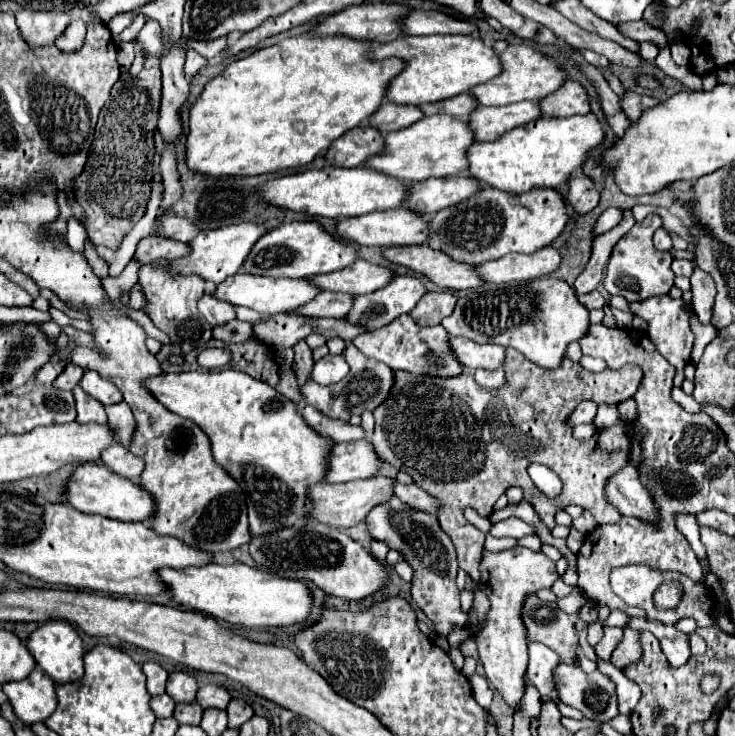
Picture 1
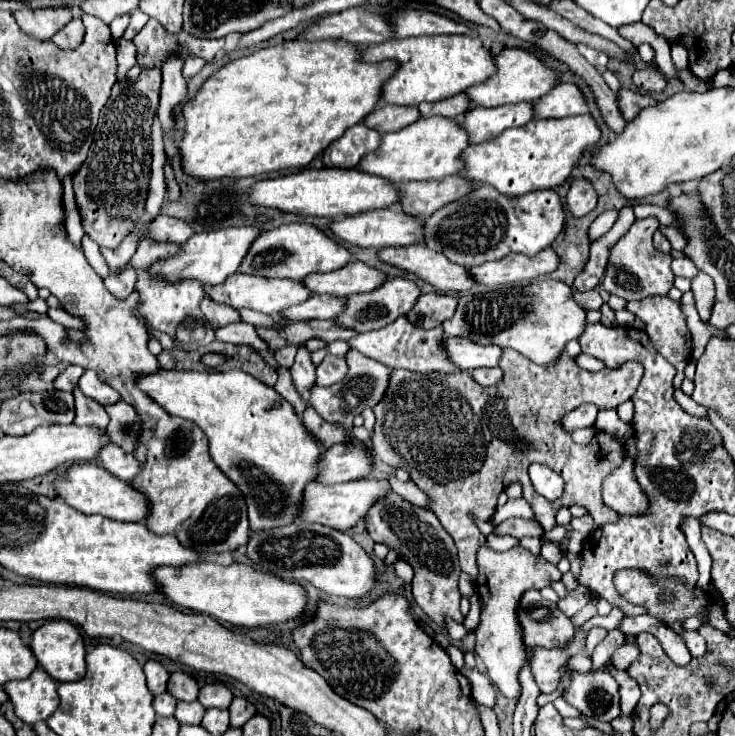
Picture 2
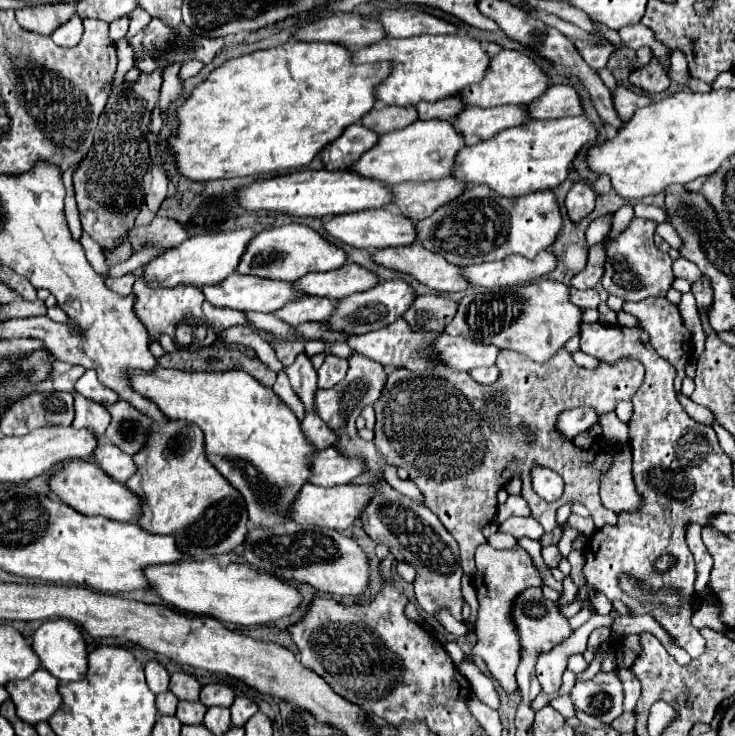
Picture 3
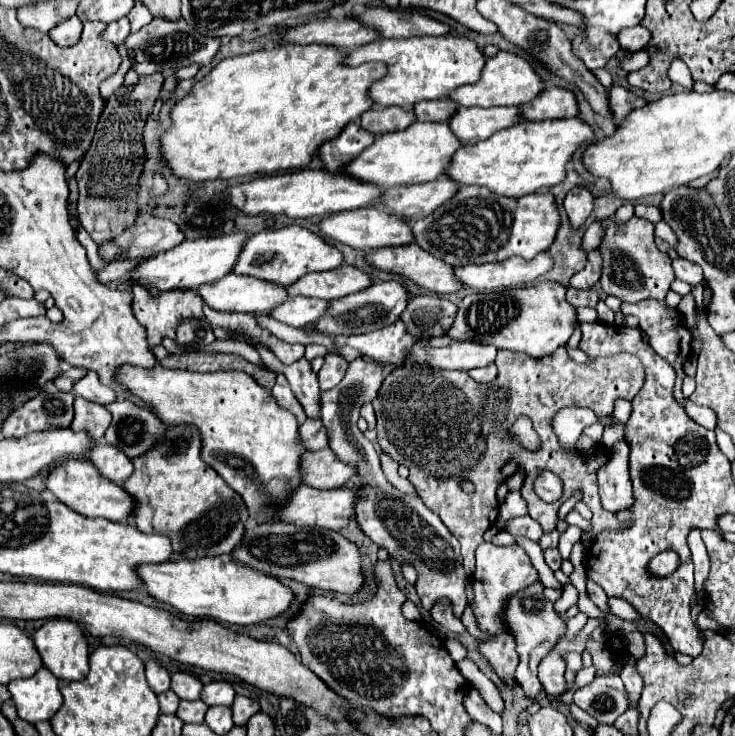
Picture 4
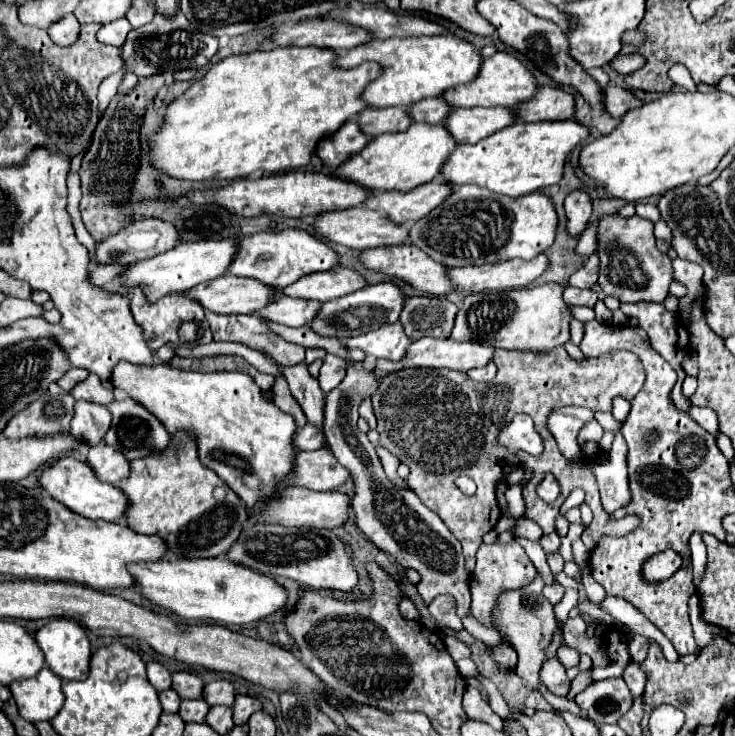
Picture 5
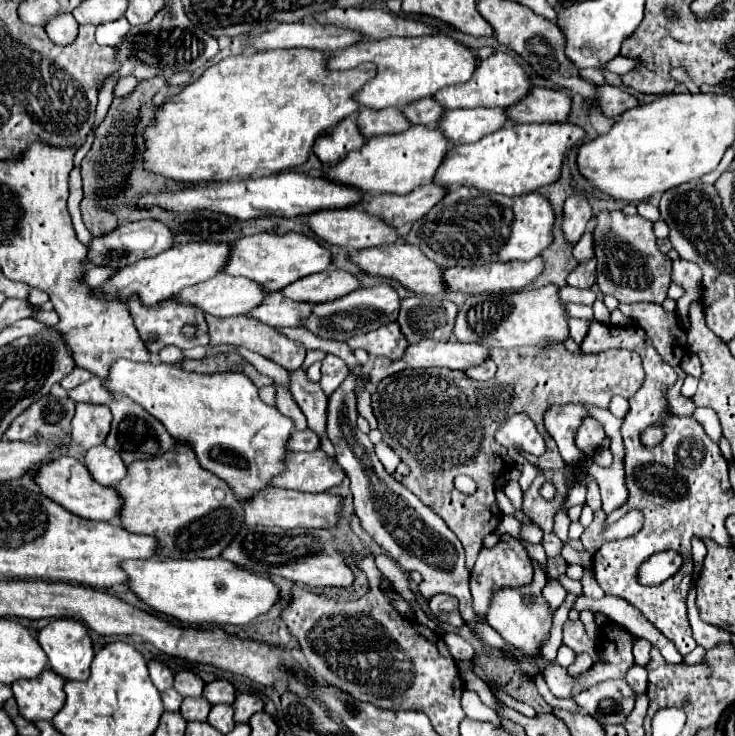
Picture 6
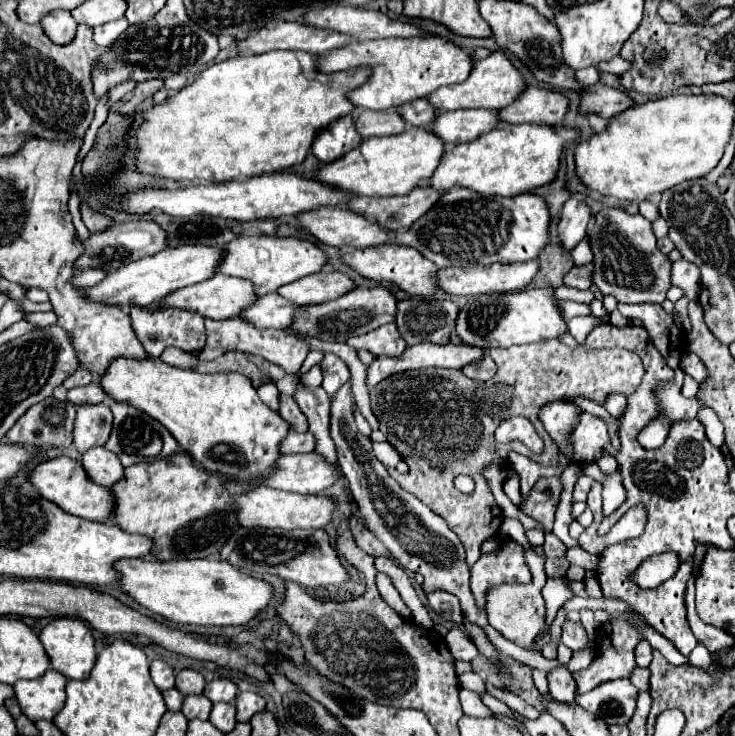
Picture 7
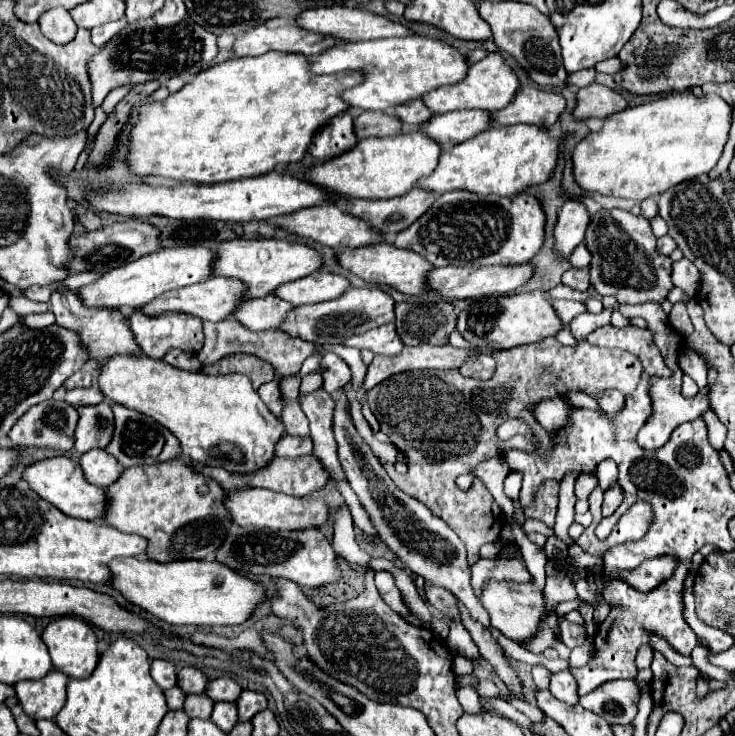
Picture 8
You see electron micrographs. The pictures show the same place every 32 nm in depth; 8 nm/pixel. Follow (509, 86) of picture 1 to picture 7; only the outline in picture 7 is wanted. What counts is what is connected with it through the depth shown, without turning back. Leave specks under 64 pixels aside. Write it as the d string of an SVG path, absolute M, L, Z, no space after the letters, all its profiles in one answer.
M496 50L488 58L478 60L474 64L472 76L466 82L438 88L436 92L432 92L428 96L428 100L442 112L458 110L458 108L496 108L496 110L502 110L508 104L512 104L514 100L518 100L518 96L520 96L520 92L524 92L524 88L526 88L526 82L524 82L522 72L510 62L510 58L502 50Z

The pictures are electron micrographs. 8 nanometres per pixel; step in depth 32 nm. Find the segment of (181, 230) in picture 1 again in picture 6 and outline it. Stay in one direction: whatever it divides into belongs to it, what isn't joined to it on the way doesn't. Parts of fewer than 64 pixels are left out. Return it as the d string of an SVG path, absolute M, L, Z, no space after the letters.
M140 220L140 222L128 222L118 226L114 232L100 236L100 238L92 238L92 246L88 250L88 262L96 264L96 266L112 266L112 268L124 268L128 264L134 264L142 258L150 258L156 256L168 248L174 246L172 240L172 230L158 222L158 220Z

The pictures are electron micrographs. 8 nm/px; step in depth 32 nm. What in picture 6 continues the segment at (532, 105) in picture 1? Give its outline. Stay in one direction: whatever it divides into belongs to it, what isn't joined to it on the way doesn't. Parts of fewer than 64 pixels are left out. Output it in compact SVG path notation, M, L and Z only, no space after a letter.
M470 108L470 110L448 110L442 120L440 128L452 144L466 144L476 142L490 132L500 130L506 126L508 116L502 108Z

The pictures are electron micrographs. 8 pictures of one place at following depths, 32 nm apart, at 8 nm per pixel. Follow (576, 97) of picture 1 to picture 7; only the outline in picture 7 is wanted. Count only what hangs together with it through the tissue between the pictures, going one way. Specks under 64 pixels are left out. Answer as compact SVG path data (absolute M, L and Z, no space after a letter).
M528 86L520 100L500 112L502 122L510 124L562 124L568 112L568 98L562 92Z

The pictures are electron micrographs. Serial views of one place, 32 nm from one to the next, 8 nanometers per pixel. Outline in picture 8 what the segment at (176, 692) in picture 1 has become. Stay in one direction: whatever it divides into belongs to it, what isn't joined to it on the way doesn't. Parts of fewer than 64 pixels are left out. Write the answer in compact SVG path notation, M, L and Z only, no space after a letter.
M182 668L178 672L178 688L184 694L202 694L206 688L206 676L196 668Z

